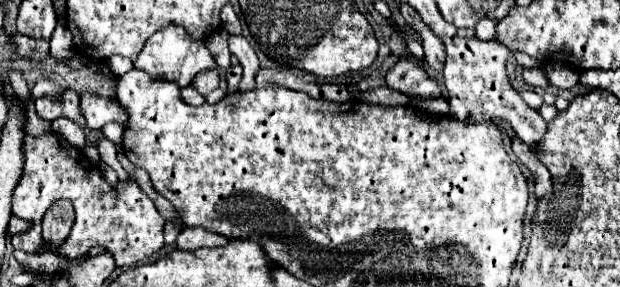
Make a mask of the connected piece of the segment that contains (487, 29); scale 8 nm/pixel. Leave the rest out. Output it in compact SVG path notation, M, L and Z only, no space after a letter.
M479 20L475 24L475 36L481 40L491 40L495 36L495 26L497 26L497 22L493 22L493 20Z

